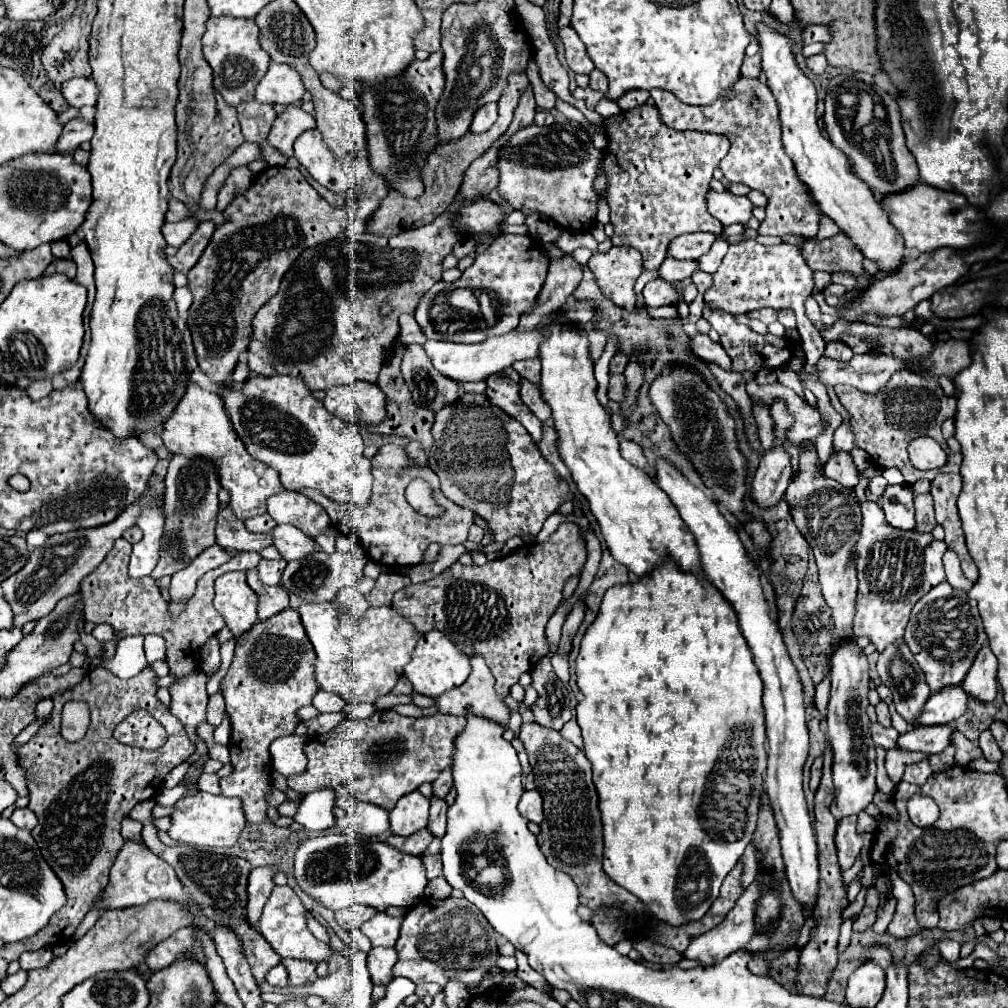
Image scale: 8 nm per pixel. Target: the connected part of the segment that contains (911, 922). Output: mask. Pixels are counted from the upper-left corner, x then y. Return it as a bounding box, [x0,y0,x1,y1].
[887,871,923,939]

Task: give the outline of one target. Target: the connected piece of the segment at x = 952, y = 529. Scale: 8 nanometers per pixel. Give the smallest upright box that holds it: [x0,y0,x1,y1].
[931,473,979,583]

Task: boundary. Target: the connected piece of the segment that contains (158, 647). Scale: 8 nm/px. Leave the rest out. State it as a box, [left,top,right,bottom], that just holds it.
[145,635,165,663]

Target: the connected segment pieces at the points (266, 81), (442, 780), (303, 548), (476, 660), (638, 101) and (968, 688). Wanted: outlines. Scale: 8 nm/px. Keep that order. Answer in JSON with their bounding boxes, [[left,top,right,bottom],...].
[[255,63,305,107],[433,767,453,799],[271,525,315,561],[435,655,509,725],[617,89,649,111],[963,645,999,703]]

